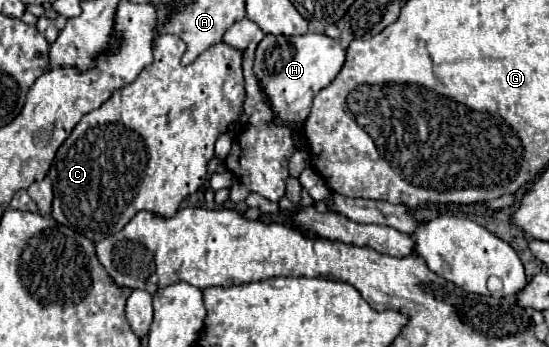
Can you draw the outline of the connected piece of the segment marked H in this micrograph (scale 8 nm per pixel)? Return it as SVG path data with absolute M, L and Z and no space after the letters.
M304 33L298 37L266 35L256 49L254 73L260 79L262 89L270 97L270 105L274 105L274 121L282 125L304 121L310 113L314 95L338 75L344 59L346 49L340 45L340 41L330 39L324 33Z

